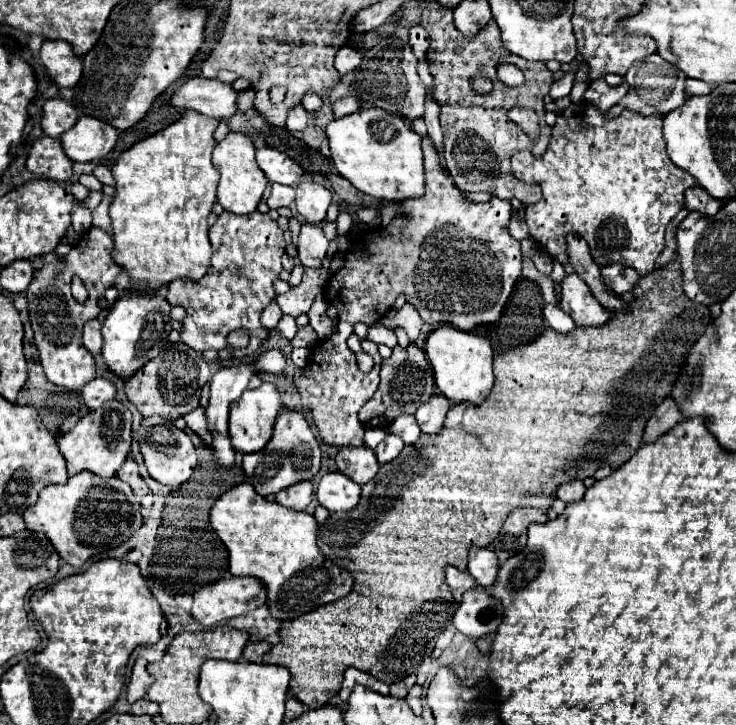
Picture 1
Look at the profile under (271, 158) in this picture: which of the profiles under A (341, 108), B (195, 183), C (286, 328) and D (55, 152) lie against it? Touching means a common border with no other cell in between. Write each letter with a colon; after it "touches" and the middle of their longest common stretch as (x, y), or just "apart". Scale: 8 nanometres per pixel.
A: apart
B: apart
C: apart
D: apart

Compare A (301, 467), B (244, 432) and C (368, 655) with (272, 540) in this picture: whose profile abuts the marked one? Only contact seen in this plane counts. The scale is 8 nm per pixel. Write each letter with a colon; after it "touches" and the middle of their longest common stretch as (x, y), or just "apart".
A: touches (255, 488)
B: apart
C: touches (332, 562)

